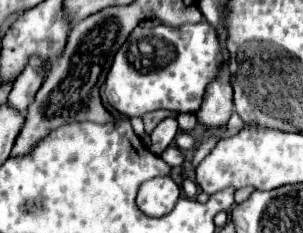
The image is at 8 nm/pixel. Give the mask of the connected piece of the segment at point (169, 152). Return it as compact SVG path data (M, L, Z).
M168 146L160 156L162 156L164 162L168 162L170 166L182 166L182 162L184 162L184 154L182 154L182 150L176 148L176 146Z

